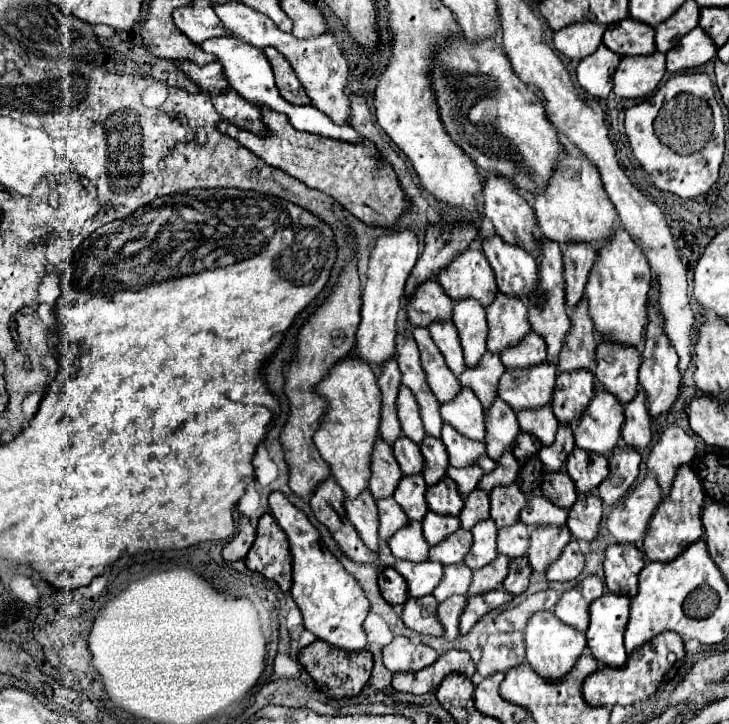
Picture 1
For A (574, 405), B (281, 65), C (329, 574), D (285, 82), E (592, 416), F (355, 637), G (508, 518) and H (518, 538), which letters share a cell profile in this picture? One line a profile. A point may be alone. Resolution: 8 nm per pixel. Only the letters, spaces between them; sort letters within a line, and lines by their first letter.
A
B D
C F
E
G
H

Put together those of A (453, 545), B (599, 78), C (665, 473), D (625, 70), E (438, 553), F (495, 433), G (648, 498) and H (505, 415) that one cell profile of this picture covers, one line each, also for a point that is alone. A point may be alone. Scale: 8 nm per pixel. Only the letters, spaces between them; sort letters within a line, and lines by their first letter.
A E
B
C
D
F H
G

